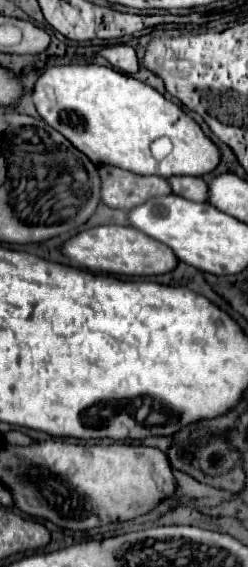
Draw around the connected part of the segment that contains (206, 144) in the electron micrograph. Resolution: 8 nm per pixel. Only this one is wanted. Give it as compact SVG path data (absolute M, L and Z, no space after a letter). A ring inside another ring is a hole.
M51 66L39 76L33 102L39 116L95 164L117 166L133 174L171 178L173 174L205 176L221 162L219 146L175 102L167 100L149 84L107 66ZM160 138L166 144L172 142L173 149L167 158L155 160L149 146Z

